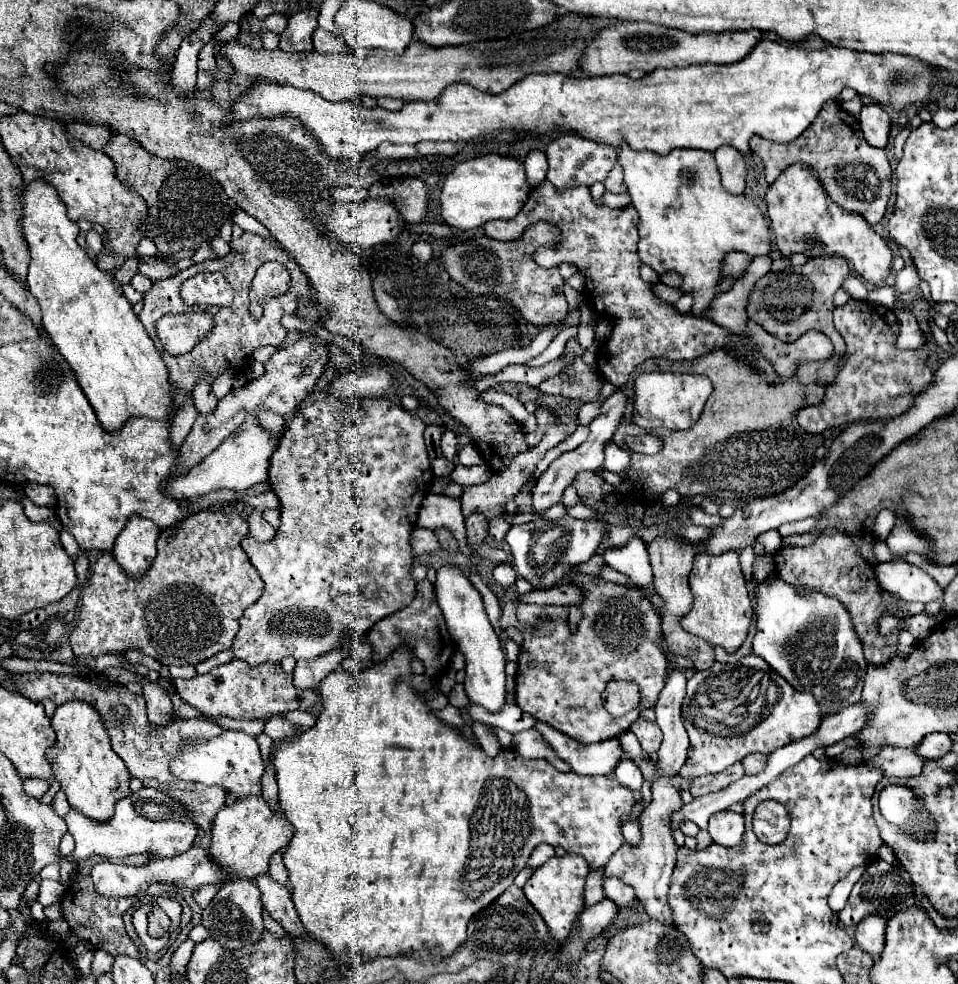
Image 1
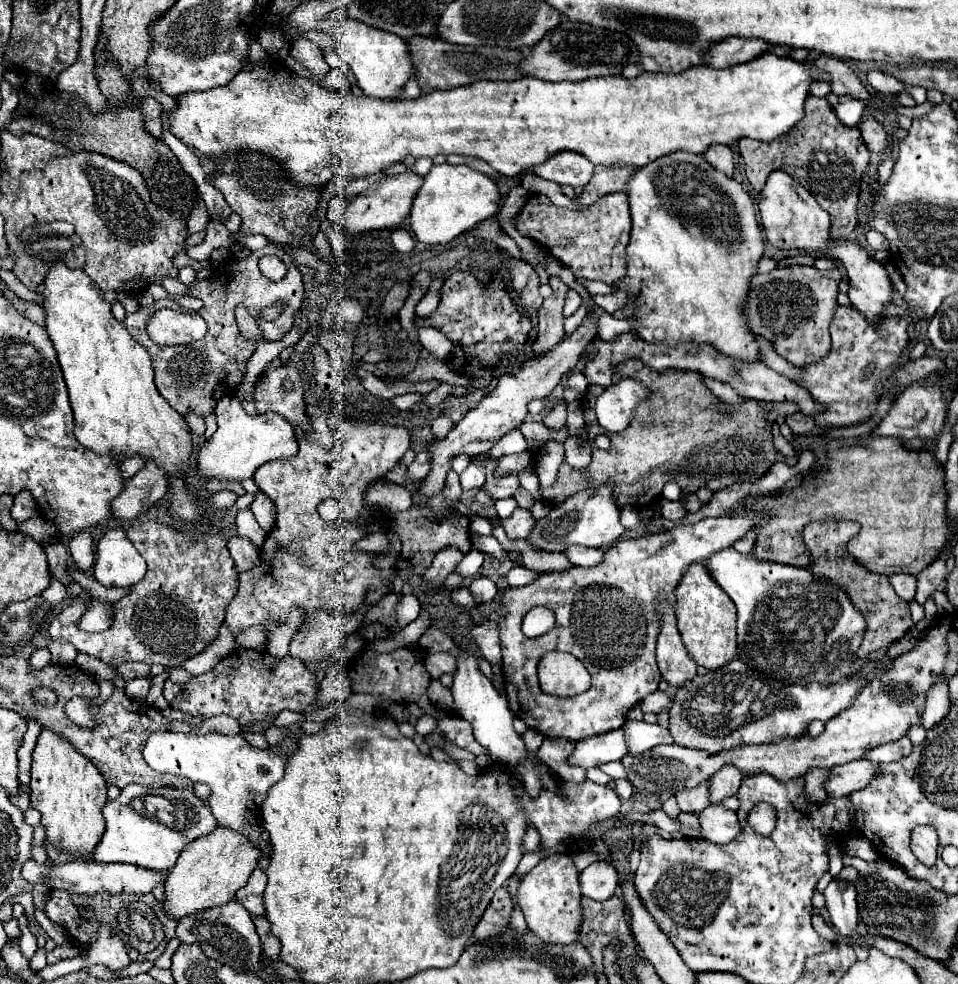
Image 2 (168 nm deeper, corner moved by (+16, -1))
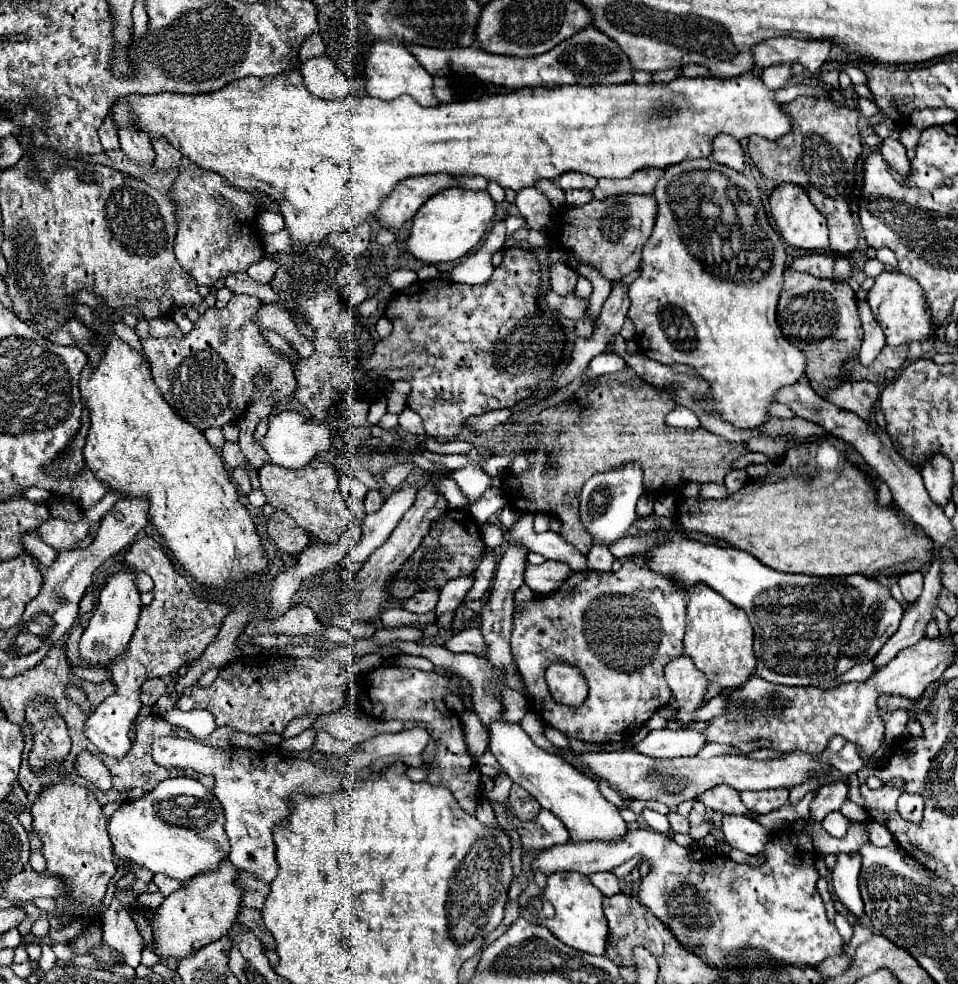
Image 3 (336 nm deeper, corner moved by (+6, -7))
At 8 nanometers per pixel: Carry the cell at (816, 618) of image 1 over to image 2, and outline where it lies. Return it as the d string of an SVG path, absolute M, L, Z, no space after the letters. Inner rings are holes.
M734 548L712 554L704 566L738 608L738 658L744 664L786 684L836 684L862 666L856 650L866 618L834 582L816 578L808 568L758 560Z

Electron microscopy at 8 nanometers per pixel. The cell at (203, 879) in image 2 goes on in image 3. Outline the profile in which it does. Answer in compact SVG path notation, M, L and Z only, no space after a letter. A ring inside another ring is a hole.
M226 858L220 862L216 870L196 874L186 882L180 890L172 892L162 906L156 910L156 916L152 920L152 930L156 938L156 954L160 958L168 956L188 956L190 952L200 950L202 946L220 940L228 934L230 926L236 922L236 916L240 912L242 904L242 886L234 882L238 878L240 870Z

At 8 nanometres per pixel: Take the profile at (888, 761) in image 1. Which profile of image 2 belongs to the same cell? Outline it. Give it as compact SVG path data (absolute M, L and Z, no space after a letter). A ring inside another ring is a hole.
M856 760L856 762L832 766L824 782L824 790L828 798L848 796L854 790L862 790L876 774L876 770L878 770L878 764L868 760Z

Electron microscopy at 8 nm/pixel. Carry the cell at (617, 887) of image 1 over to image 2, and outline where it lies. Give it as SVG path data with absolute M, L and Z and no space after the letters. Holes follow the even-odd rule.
M594 862L586 870L580 872L580 888L582 894L594 900L608 900L614 896L618 886L618 874L608 862Z

